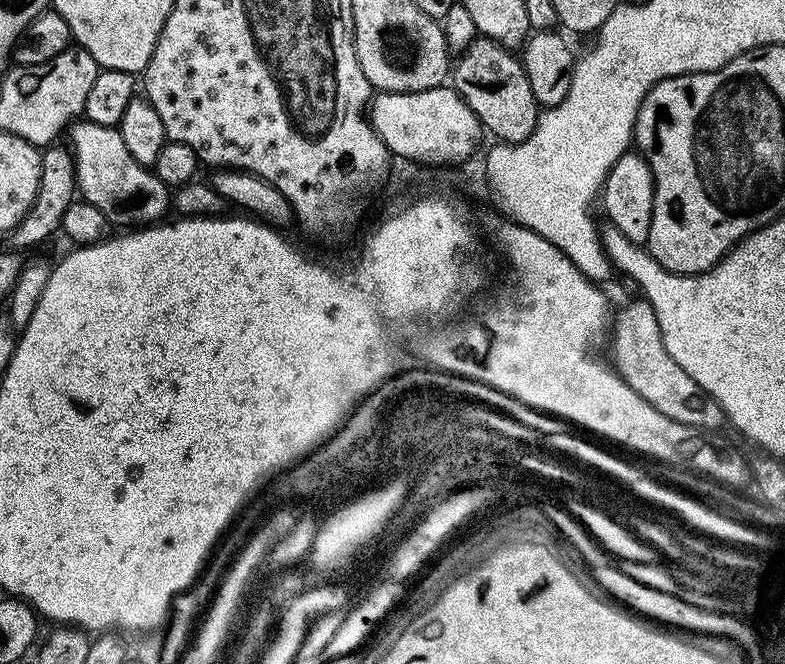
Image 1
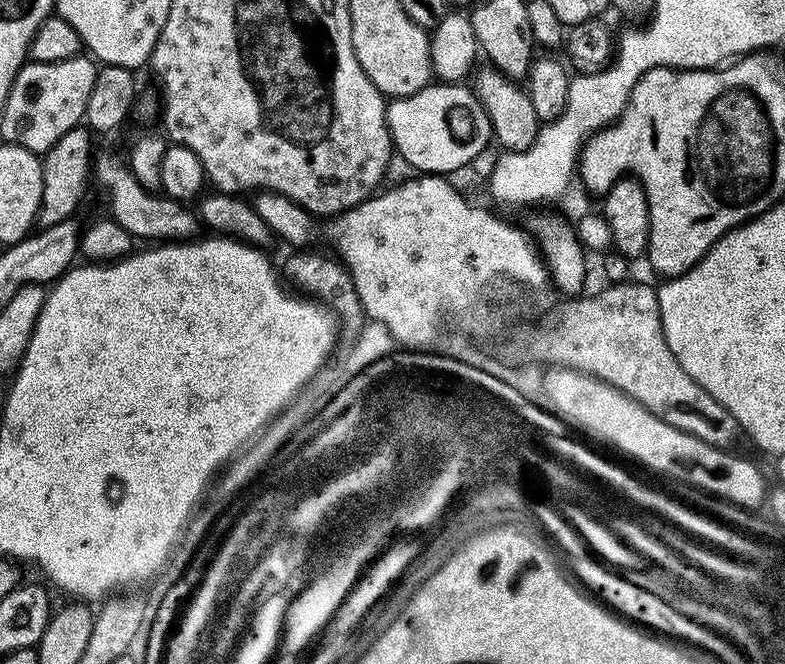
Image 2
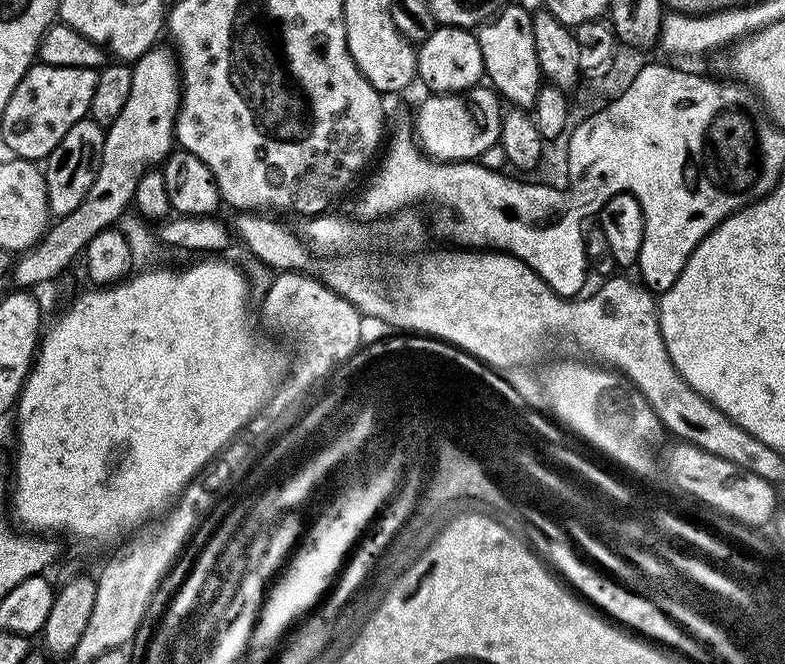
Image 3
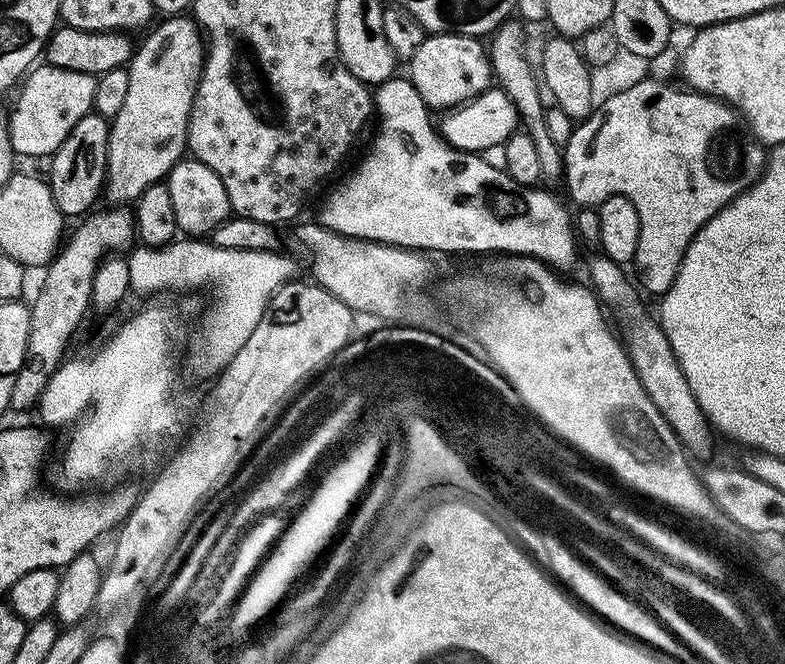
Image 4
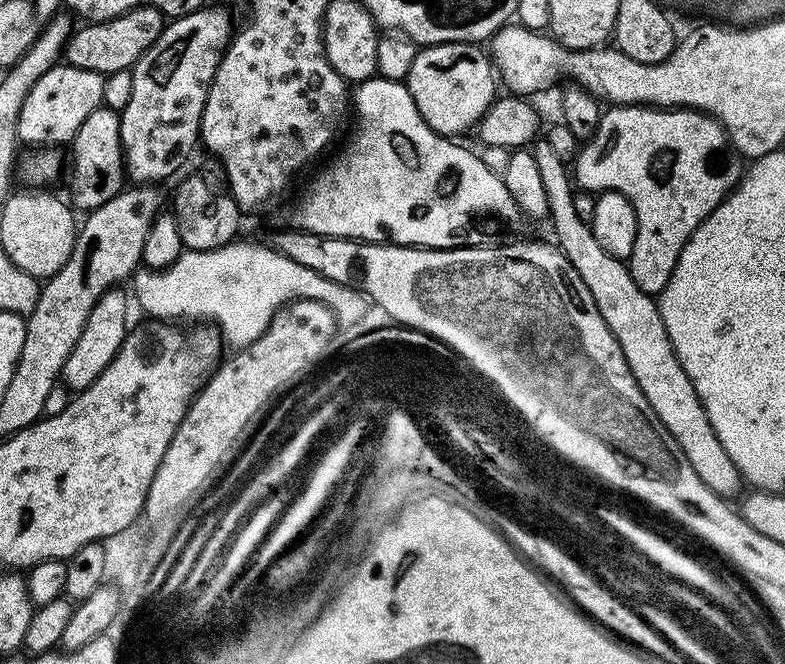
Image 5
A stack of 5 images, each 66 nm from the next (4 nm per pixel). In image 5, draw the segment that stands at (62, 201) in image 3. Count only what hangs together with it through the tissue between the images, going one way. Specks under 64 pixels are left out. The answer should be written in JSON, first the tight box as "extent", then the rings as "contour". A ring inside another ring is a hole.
{"extent":[66,106,125,210],"contour":[[[101,106],[94,110],[94,114],[89,114],[86,122],[78,126],[78,134],[74,134],[70,151],[72,160],[70,156],[66,180],[68,176],[67,199],[73,209],[91,210],[102,206],[125,187],[124,149],[120,146],[120,113],[114,109]]]}

